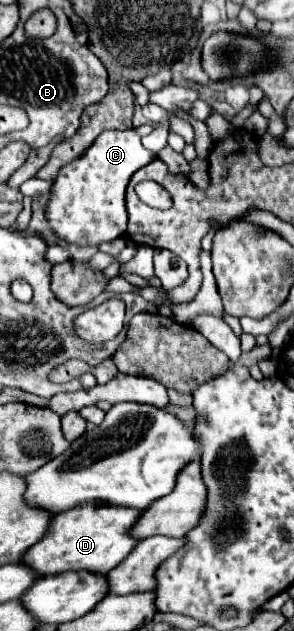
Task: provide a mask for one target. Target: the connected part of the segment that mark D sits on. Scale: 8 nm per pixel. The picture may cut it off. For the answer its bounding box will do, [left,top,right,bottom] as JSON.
[20,504,140,576]

